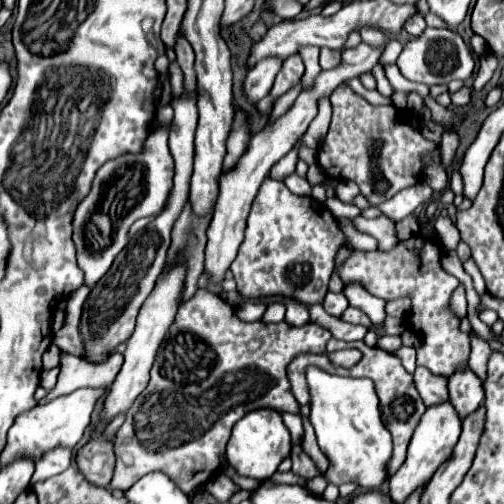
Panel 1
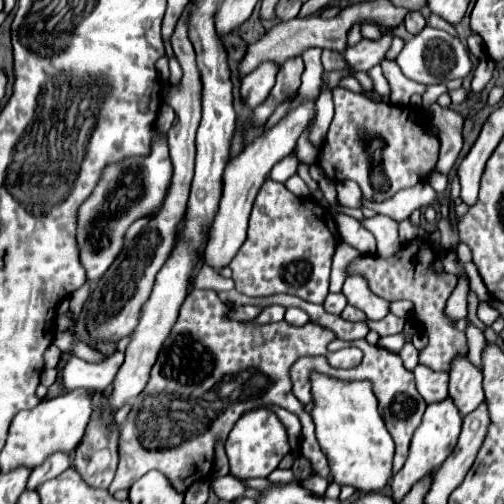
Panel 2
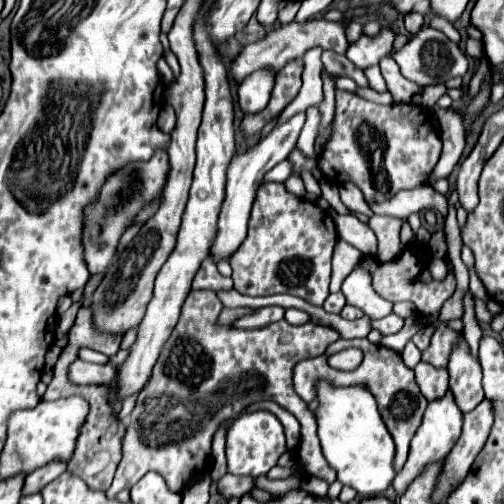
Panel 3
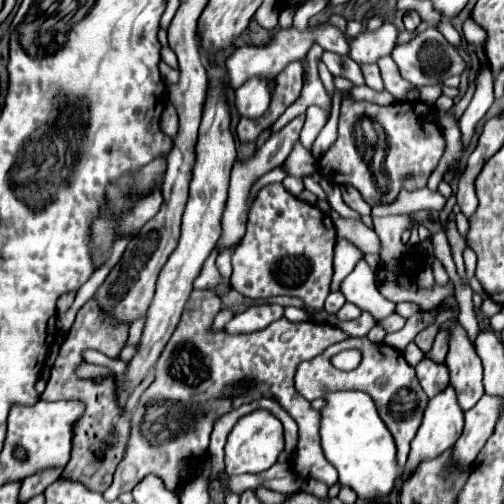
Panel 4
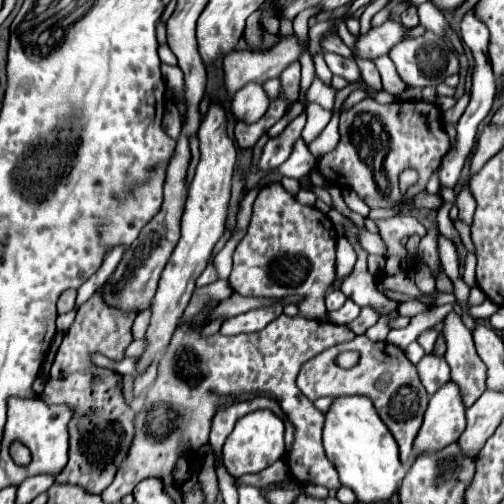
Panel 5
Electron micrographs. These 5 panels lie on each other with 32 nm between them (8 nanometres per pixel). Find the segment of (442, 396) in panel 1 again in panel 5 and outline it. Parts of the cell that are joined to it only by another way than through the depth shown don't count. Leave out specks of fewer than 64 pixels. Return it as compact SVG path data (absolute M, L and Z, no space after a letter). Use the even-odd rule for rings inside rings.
M426 354L418 364L416 364L418 376L426 392L432 396L440 386L444 386L450 380L450 368L444 358L438 358L434 354Z

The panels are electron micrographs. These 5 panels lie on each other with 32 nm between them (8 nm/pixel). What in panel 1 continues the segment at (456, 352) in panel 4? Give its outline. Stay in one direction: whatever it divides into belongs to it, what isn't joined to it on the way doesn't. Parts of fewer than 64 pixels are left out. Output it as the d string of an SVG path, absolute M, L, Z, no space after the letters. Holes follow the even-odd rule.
M470 368L456 372L456 376L448 380L448 392L450 392L448 402L454 404L454 410L458 412L460 420L472 414L484 400L480 378Z

